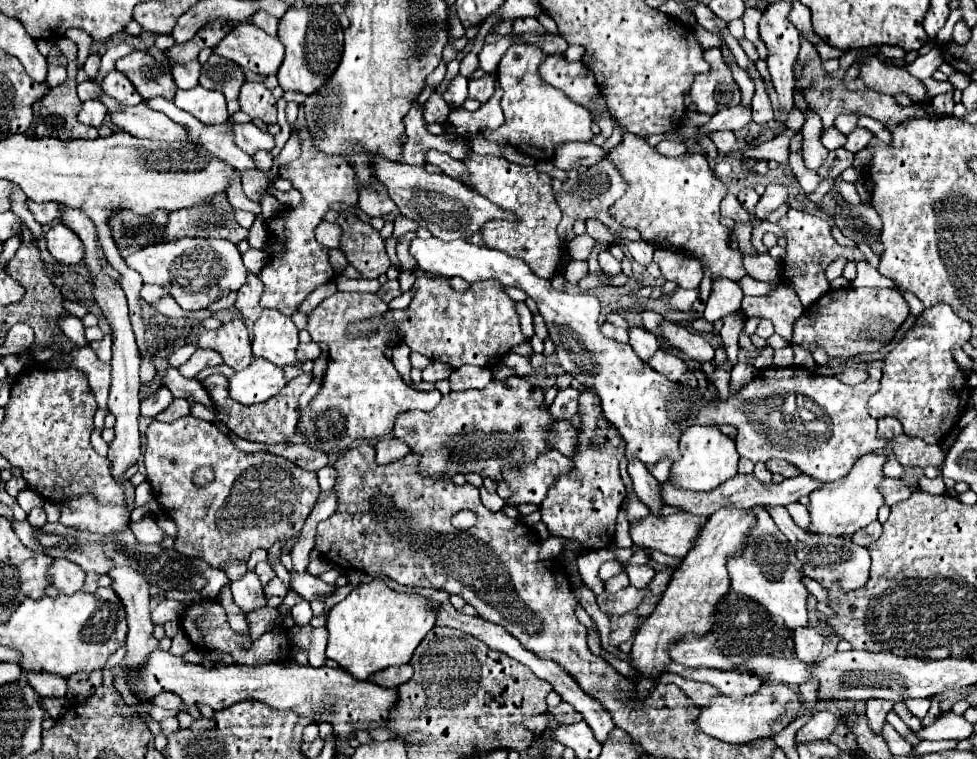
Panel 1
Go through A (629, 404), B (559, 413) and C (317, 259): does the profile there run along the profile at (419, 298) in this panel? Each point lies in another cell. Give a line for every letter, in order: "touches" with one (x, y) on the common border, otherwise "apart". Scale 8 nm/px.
A: touches (489, 278)
B: apart
C: apart

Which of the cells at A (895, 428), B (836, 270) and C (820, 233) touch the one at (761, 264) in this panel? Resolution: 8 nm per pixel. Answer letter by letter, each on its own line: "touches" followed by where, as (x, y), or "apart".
A: apart
B: apart
C: touches (780, 272)

